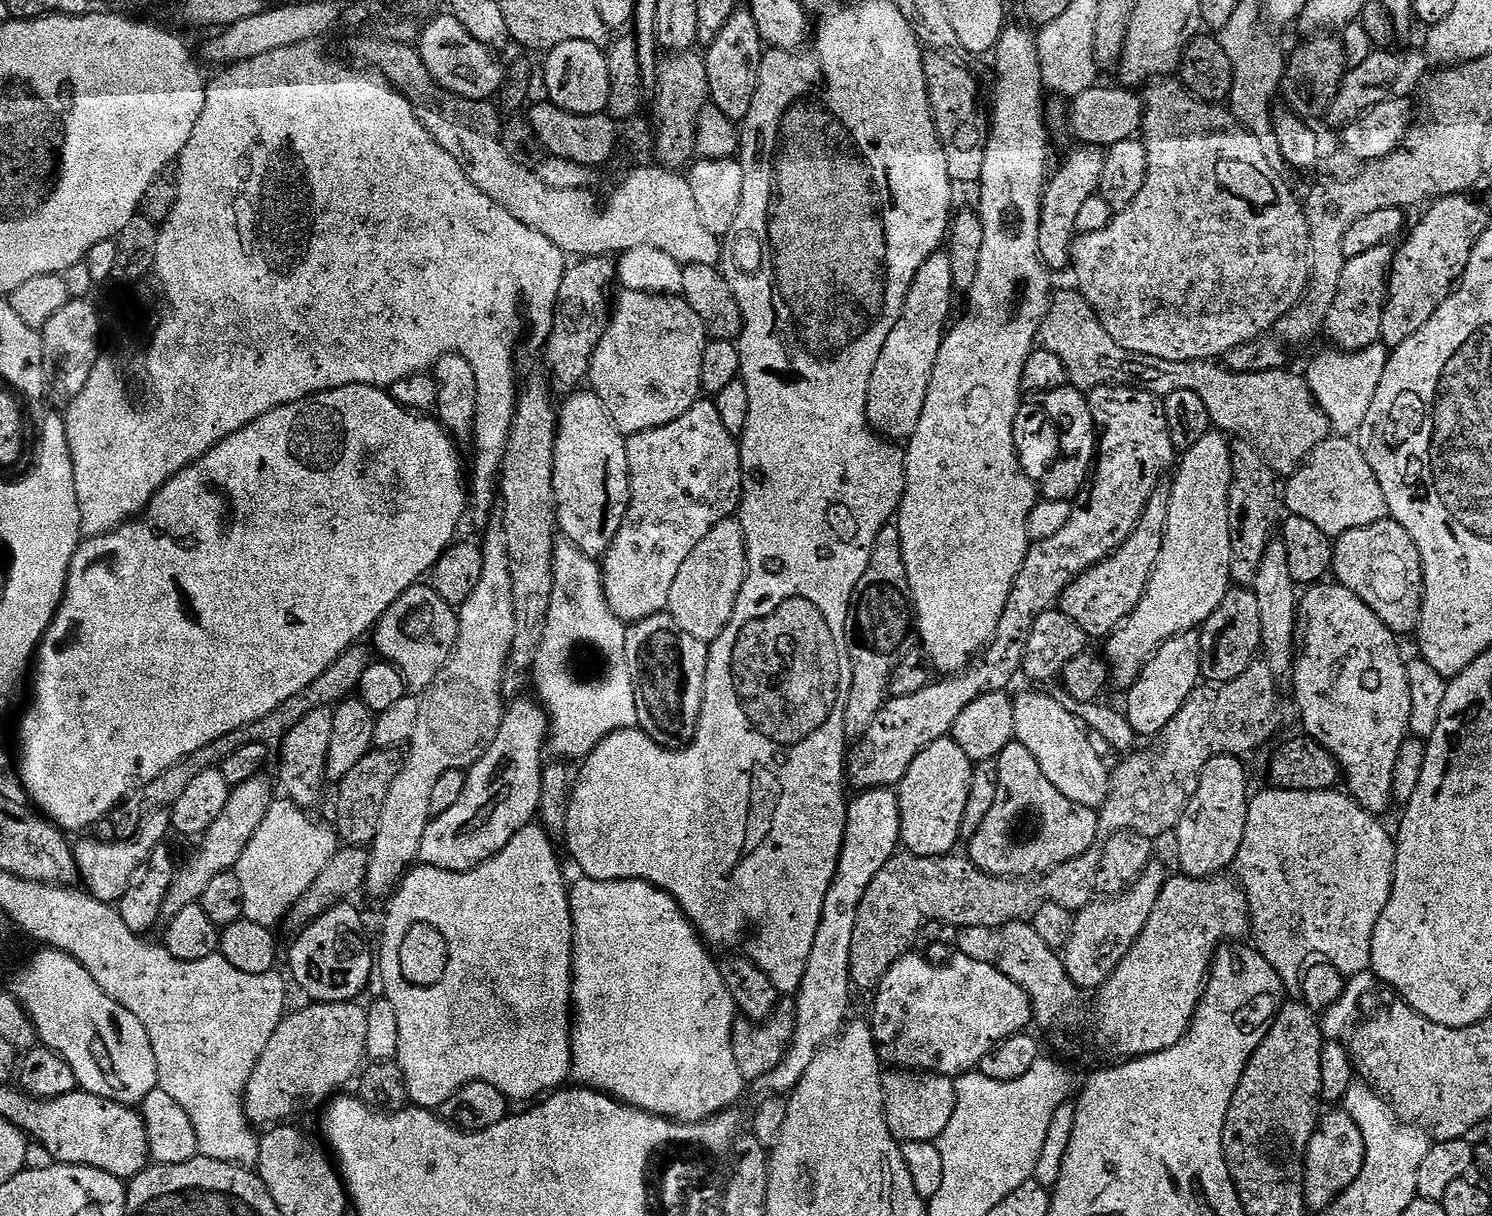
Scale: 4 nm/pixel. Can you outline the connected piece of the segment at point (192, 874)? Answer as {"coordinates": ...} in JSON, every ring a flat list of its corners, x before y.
{"coordinates":[[261,774,250,778,250,782,242,782,235,785,228,793,226,810,218,814,214,826,206,830,204,835,199,837,196,853,188,861,181,863,176,869,176,876,170,882,170,890,166,890,166,898,160,907,160,916,171,918,178,914,178,910,186,910,186,906,197,903,202,894,214,878,223,872,231,872,242,858,242,850,254,838,258,826,262,826,262,818,270,810,274,802,272,796,272,784,267,780,267,775]]}

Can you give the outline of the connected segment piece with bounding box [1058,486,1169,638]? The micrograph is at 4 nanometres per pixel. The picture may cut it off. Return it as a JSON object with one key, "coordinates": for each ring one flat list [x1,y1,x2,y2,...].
{"coordinates":[[1167,487,1153,488,1152,496,1145,502,1144,512,1141,513,1136,528,1124,544,1109,553,1104,560,1092,565,1081,576,1075,576,1060,595,1059,611,1073,620,1084,631,1085,637,1111,636,1113,630,1138,606,1162,550,1168,517,1168,494]]}

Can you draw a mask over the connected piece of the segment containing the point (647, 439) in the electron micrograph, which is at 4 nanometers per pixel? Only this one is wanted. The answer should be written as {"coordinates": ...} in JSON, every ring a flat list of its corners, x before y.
{"coordinates":[[707,399,697,400,695,406,682,414,682,418,666,426,627,437,630,502,614,542,602,557,606,602,619,620,635,622,661,615,668,607,670,586,674,586,682,562,694,554,698,542,702,542,714,526,737,515,744,490,740,446,737,437,722,426,722,414,718,414,715,403]]}

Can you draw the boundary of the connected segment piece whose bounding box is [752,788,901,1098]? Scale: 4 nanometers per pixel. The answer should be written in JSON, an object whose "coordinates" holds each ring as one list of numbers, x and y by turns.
{"coordinates":[[889,788,861,791,848,803,843,848,839,854,835,878,827,890,822,917,807,960,806,974,795,995,795,1034,783,1062,770,1074,752,1082,757,1097,785,1097,805,1076,820,1049,830,1044,843,1031,849,1019,850,990,852,991,850,951,857,921,858,906,874,875,899,849,901,836,901,806,899,795]]}

